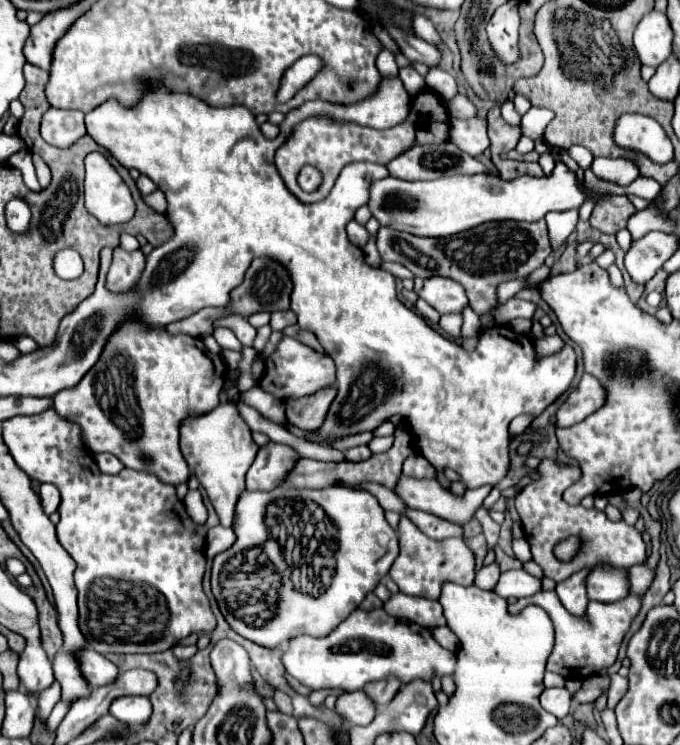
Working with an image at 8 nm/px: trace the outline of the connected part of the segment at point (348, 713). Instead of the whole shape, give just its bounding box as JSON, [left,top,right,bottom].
[336,692,376,726]

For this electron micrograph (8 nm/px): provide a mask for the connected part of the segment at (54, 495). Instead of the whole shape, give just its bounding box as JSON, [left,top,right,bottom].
[40,484,60,514]

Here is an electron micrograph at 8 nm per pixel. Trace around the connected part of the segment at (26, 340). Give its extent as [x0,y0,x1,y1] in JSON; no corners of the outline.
[15,336,40,354]

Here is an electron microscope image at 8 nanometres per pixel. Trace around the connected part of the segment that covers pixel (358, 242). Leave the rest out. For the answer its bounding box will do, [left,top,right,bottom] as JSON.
[346,222,368,248]

